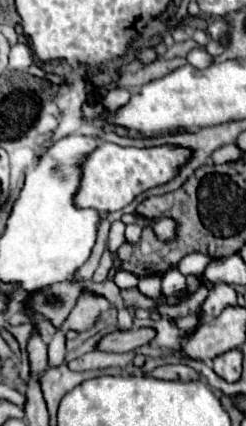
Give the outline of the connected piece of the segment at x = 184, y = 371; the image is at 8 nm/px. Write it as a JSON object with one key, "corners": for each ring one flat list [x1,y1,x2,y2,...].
{"corners":[[163,365,151,371,155,379,171,379,171,381,195,381,199,379,197,371,187,365]]}

